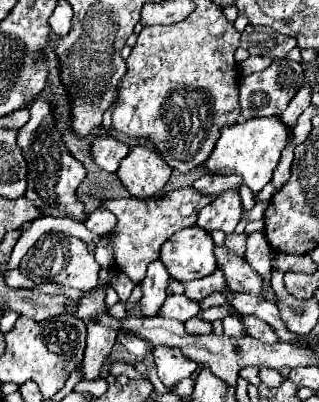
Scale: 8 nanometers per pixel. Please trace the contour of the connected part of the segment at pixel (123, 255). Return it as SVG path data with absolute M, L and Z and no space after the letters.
M183 188L183 190L173 190L167 198L151 198L151 202L139 202L135 198L105 200L101 208L111 210L119 220L113 230L115 270L125 272L135 284L139 284L147 274L147 266L159 260L159 250L163 242L167 242L175 232L195 226L201 210L201 198L203 194L199 194L195 188Z

